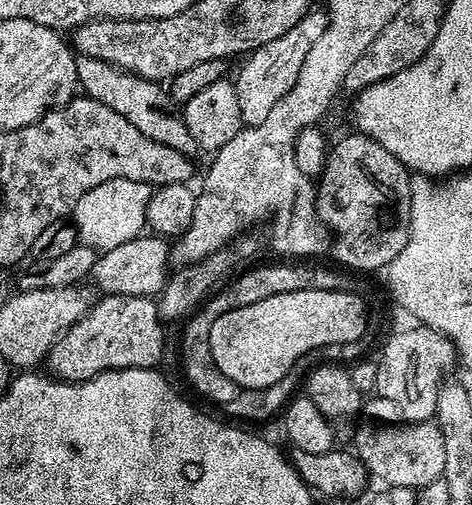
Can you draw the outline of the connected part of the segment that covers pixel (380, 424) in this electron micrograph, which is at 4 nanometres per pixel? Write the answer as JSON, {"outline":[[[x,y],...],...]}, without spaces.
{"outline":[[[374,396],[364,406],[364,417],[357,423],[355,442],[358,458],[367,471],[389,486],[421,488],[432,484],[444,472],[444,436],[433,421],[407,422],[388,400]]]}

